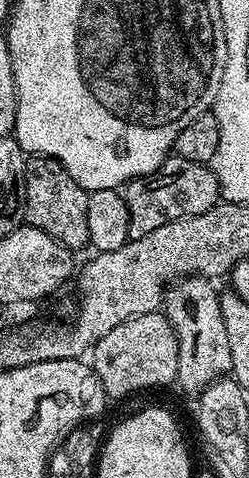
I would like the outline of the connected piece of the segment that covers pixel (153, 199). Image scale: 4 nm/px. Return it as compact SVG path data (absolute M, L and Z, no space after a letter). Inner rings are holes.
M171 156L162 163L156 172L140 176L126 183L126 233L130 238L148 236L148 232L160 228L169 222L175 222L188 216L200 216L208 208L217 206L220 201L218 181L209 165Z

